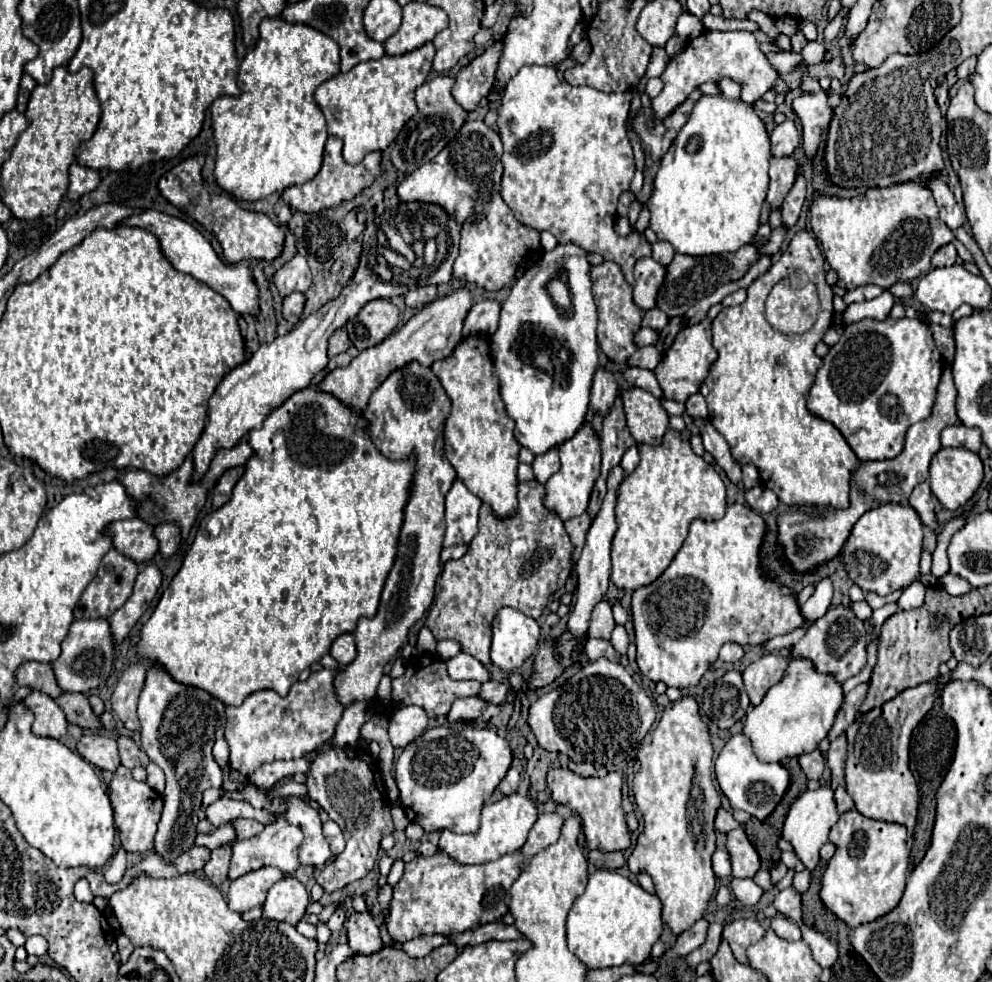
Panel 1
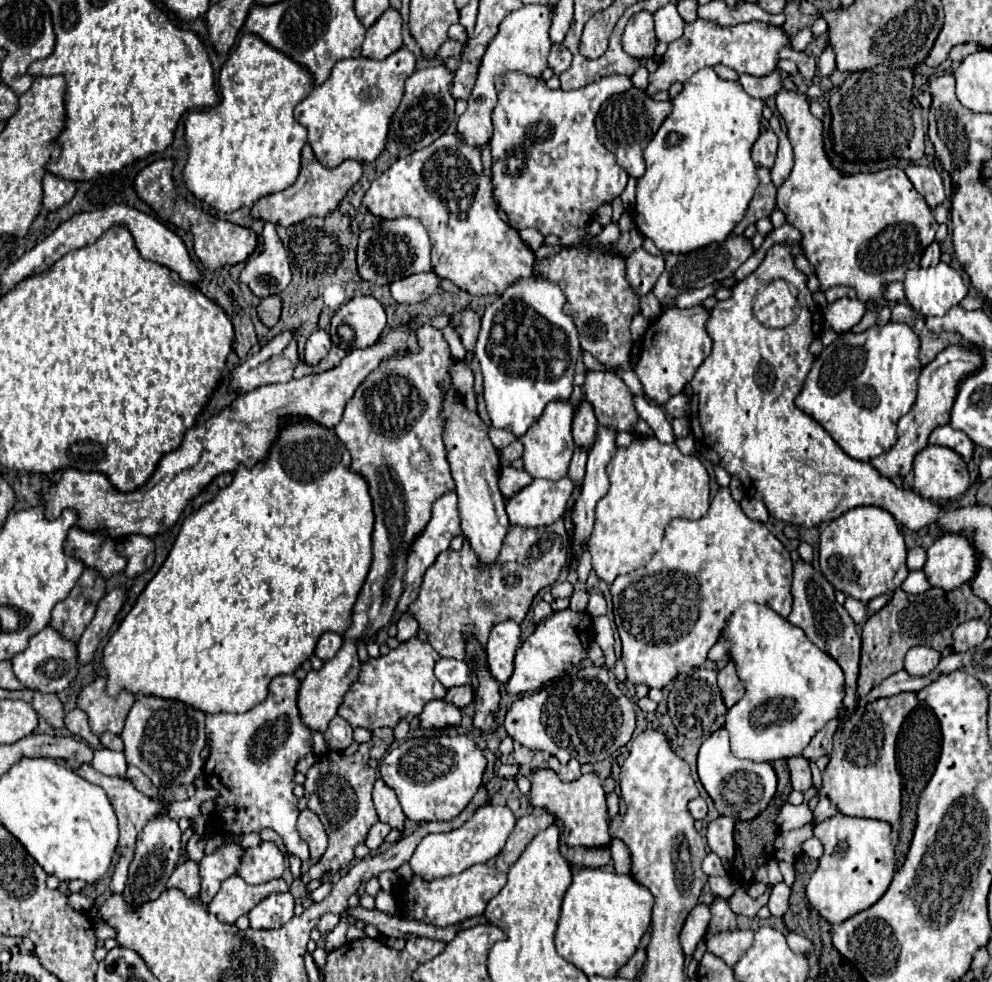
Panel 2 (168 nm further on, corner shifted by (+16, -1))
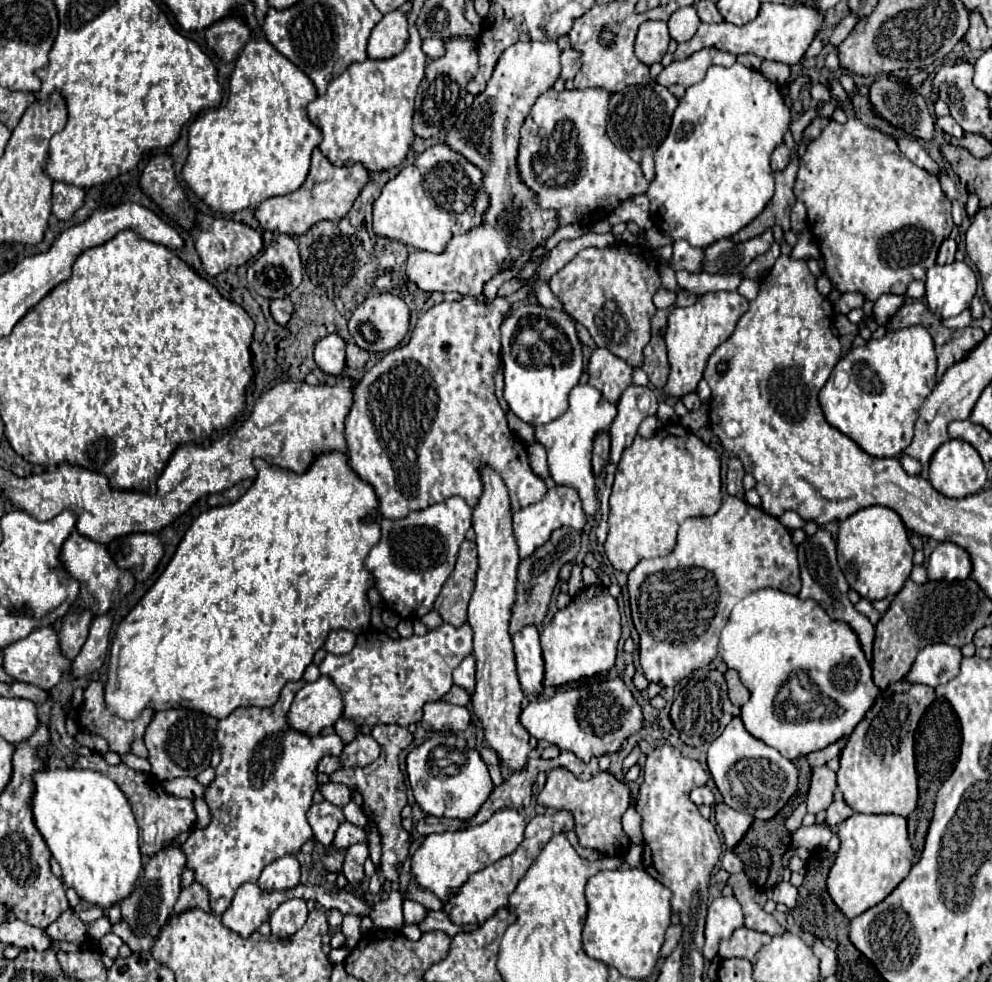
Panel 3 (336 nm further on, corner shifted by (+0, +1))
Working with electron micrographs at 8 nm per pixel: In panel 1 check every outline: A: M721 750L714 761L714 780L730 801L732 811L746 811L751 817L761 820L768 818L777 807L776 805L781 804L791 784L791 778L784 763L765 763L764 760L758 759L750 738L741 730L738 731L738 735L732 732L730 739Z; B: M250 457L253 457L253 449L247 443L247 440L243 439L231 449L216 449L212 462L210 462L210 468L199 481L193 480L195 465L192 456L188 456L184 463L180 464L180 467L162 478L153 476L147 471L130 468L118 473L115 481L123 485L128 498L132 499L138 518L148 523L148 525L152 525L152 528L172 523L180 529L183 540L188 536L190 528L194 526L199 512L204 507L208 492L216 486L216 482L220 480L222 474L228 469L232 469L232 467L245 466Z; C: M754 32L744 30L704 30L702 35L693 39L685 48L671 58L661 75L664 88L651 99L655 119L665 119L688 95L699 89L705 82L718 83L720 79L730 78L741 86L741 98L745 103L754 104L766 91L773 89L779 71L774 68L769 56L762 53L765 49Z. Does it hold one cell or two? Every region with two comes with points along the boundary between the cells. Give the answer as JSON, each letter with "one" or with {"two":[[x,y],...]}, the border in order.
{"A":"one","B":"one","C":"one"}

